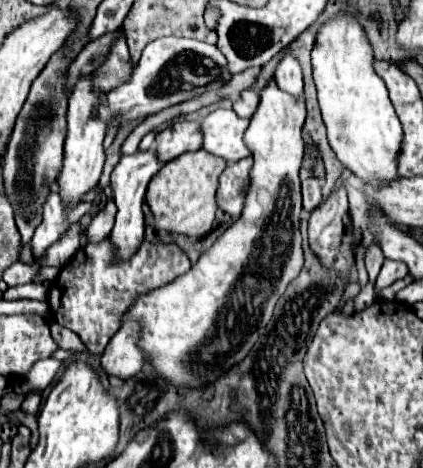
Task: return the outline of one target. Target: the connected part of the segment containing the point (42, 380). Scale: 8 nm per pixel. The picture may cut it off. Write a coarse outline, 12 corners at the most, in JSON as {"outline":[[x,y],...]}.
{"outline":[[37,361],[22,380],[30,391],[44,390],[55,379],[61,363]]}

